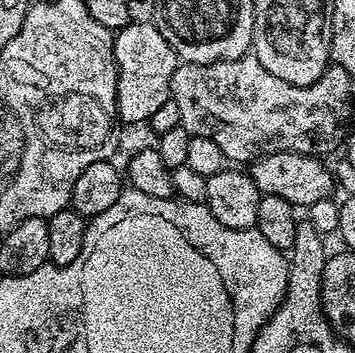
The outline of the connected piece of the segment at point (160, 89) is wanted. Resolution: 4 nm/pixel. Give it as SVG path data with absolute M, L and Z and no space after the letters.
M137 22L126 25L114 34L115 66L119 72L117 87L118 120L123 123L150 121L151 116L171 96L171 80L175 74L177 58L173 47L157 31L152 22Z

